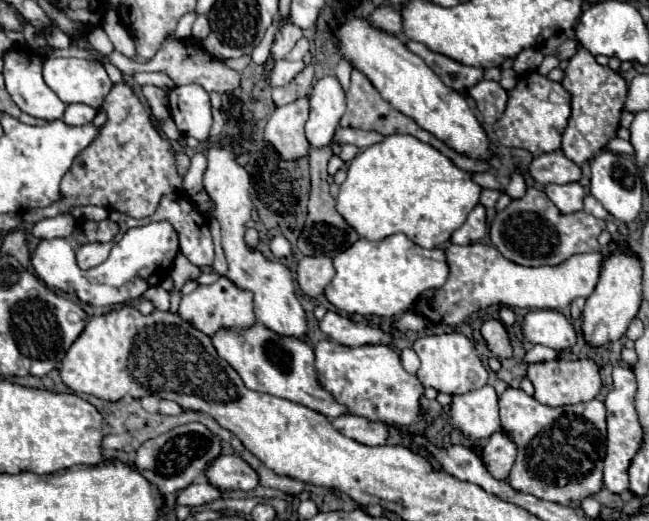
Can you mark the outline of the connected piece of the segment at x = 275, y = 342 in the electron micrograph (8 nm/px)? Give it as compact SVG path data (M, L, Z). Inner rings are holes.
M256 323L244 333L222 329L212 337L212 343L218 355L236 369L236 373L242 377L248 389L284 397L288 401L310 407L330 419L336 419L338 415L350 415L350 411L346 411L342 403L334 403L334 399L330 399L330 393L318 383L314 367L314 351L306 341L278 335L268 327Z

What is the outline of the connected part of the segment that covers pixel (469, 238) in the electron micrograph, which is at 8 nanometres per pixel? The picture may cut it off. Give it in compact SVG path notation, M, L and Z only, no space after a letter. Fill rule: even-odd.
M476 205L466 223L452 233L452 243L454 245L466 245L466 243L474 243L474 241L480 241L482 237L486 235L486 211L482 205Z

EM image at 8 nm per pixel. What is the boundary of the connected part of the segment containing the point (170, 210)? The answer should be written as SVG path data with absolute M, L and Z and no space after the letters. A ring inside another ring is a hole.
M172 193L172 195L162 197L162 201L160 201L160 205L158 205L158 209L156 209L156 213L154 213L152 217L134 219L134 217L130 217L130 215L112 211L112 213L110 213L110 219L112 219L114 223L118 223L118 227L120 227L120 231L118 231L118 235L116 235L116 241L118 241L128 229L132 229L132 227L142 227L142 225L146 225L146 223L150 223L150 221L168 221L168 223L174 227L174 231L178 233L180 251L186 255L186 259L188 259L190 263L194 263L196 267L210 267L212 261L214 261L214 245L212 245L212 235L210 235L210 229L208 229L208 219L206 219L206 215L202 215L202 213L192 205L192 201L190 201L186 195L182 195L182 193Z

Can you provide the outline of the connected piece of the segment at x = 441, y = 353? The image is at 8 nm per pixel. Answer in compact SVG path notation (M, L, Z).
M452 331L452 333L442 333L442 335L418 337L414 341L414 351L418 353L422 361L416 377L420 379L424 387L434 387L436 391L448 393L448 395L464 395L486 385L488 373L476 355L474 343L462 333Z

